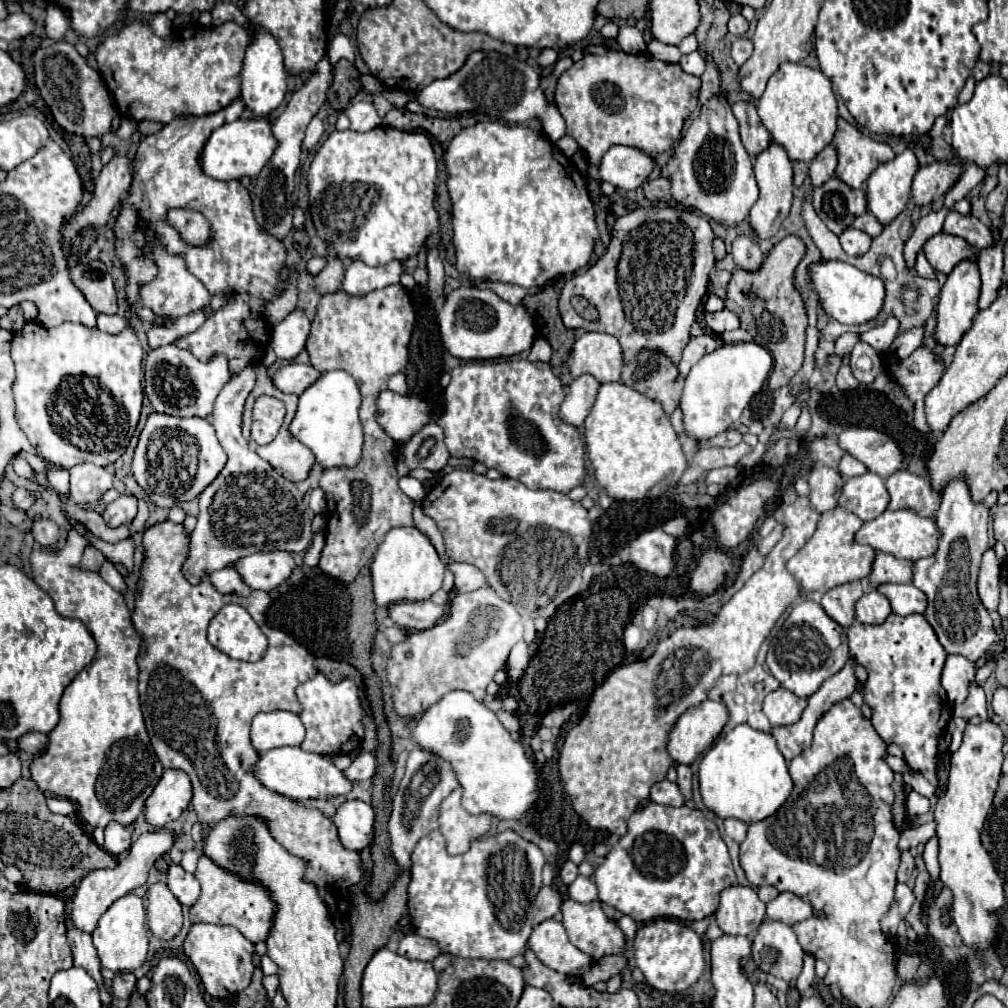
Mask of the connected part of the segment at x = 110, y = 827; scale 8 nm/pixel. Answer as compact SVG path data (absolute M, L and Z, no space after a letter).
M116 821L108 823L104 829L104 849L112 855L120 855L128 851L132 845L132 827L120 825Z

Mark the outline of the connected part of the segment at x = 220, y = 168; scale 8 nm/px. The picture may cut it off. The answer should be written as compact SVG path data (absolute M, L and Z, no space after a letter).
M264 117L238 119L234 123L222 125L210 135L210 139L204 145L200 163L202 163L202 169L214 179L230 181L240 177L256 177L262 171L262 167L270 161L276 147L278 147L278 141L272 133L272 123L268 119Z

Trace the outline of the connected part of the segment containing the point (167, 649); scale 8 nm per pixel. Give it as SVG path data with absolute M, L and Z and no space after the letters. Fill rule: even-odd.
M164 521L154 527L148 527L144 531L144 549L146 559L142 567L140 585L136 591L136 607L132 613L132 623L136 631L142 635L144 641L144 659L142 653L138 657L140 665L140 677L138 677L138 691L142 701L142 713L146 721L146 729L150 735L152 749L160 763L166 769L180 769L184 771L192 781L192 807L198 813L198 819L206 823L204 835L208 829L224 819L230 813L236 815L262 815L270 827L270 833L276 841L280 841L290 853L302 857L308 861L306 879L318 885L318 891L324 899L324 903L330 907L330 915L338 917L350 911L350 885L356 885L362 875L362 861L356 851L348 851L342 847L338 839L338 831L332 823L332 819L324 817L318 809L308 809L296 805L296 801L286 799L258 783L254 779L250 767L254 765L254 759L258 759L256 749L250 743L250 723L258 711L278 711L286 709L292 713L300 713L300 703L296 697L296 687L314 679L314 657L298 645L290 635L286 635L280 629L272 629L266 623L262 623L262 609L270 605L270 595L266 591L252 591L248 597L238 595L222 595L214 591L208 577L202 579L200 585L190 585L182 575L182 563L186 559L188 551L188 537L184 535L182 525ZM228 603L236 603L244 607L252 619L260 625L262 633L268 637L268 649L262 655L262 659L250 663L250 661L238 661L230 659L228 655L220 653L212 647L212 643L206 637L208 623L212 617Z

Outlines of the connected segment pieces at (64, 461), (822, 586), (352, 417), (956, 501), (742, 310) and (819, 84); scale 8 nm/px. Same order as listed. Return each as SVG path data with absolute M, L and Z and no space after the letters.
M26 321L12 339L12 359L16 365L16 381L12 389L18 425L36 447L38 455L66 469L84 461L100 467L114 463L126 451L140 419L144 399L143 358L144 349L130 327L120 335L108 335L72 323L46 329L38 321Z
M834 507L826 513L820 513L814 535L792 559L786 561L786 569L800 583L800 591L804 595L806 593L826 593L842 583L864 579L870 573L870 563L876 551L872 547L866 547L854 541L854 531L858 531L860 525L862 521L856 515L842 511L842 507Z
M326 371L322 373L322 379L318 383L310 385L298 399L298 409L288 425L288 431L304 443L316 463L320 463L324 469L334 467L356 467L362 453L362 423L358 419L358 407L360 407L360 391L354 383L354 377L346 371Z
M962 477L952 479L942 493L940 509L934 515L940 531L938 549L928 559L916 559L912 567L912 583L928 597L928 609L924 617L934 627L942 647L946 653L964 655L972 663L984 657L990 645L1000 639L992 627L990 613L984 609L976 591L980 559L990 545L988 517L990 509L970 499L966 481Z
M788 235L784 237L764 259L764 265L756 273L746 273L736 269L732 273L728 295L726 295L726 309L732 311L740 319L740 327L746 329L754 341L766 347L774 357L774 367L768 375L768 387L778 389L788 385L792 375L800 369L804 361L804 341L806 341L806 309L800 293L794 289L792 275L800 259L804 257L804 243L802 239Z
M782 63L768 79L766 91L756 101L762 125L770 131L772 141L782 145L792 161L810 163L834 137L838 105L830 79L820 69L800 63Z

